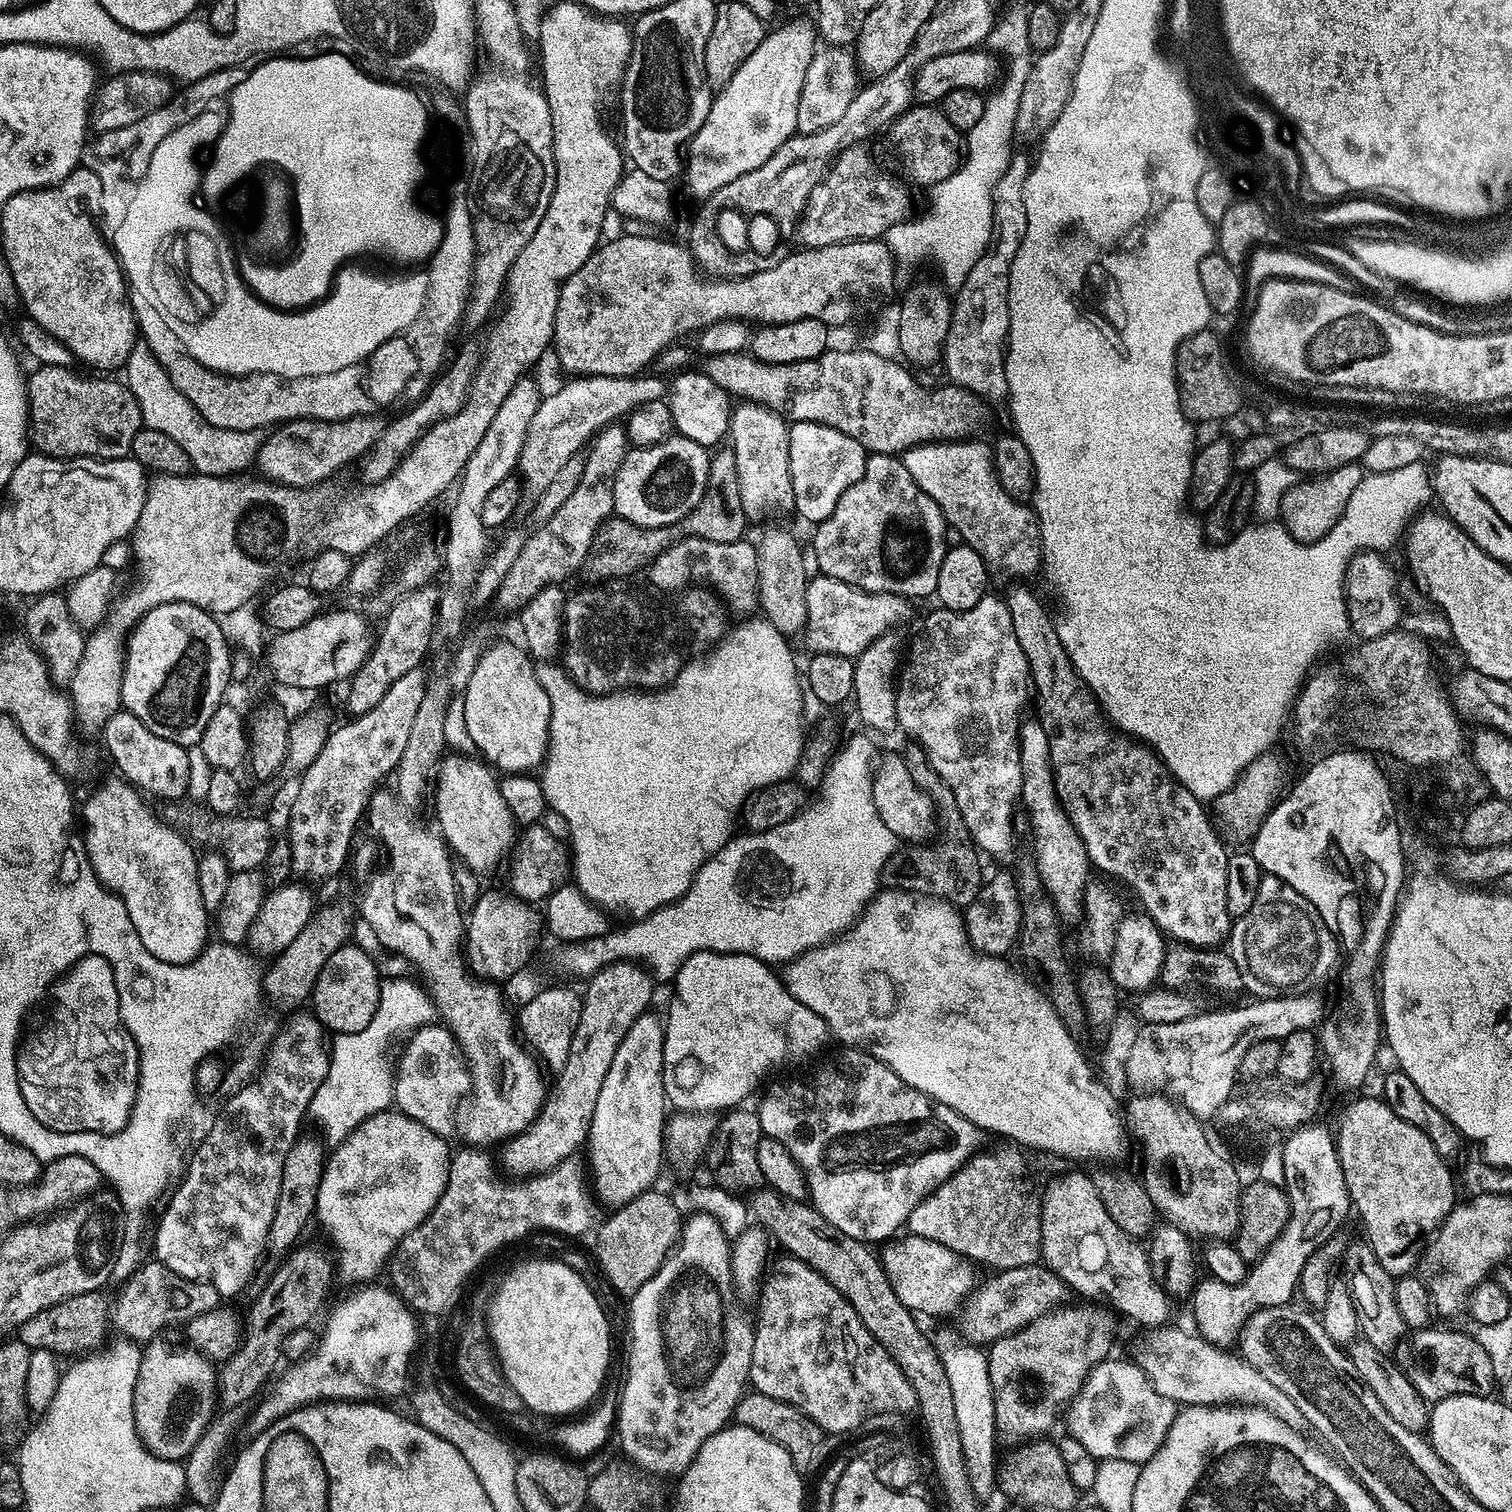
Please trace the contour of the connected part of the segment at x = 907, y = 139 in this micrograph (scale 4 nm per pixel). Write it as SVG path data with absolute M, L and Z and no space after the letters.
M913 106L892 121L886 136L892 139L892 148L904 167L904 172L916 184L935 186L948 180L950 174L960 169L962 159L962 133L946 118L936 106Z

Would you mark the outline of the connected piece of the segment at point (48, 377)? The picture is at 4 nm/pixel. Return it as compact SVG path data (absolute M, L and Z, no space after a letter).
M33 367L28 385L28 431L30 444L41 456L61 458L87 458L90 460L122 460L131 453L134 434L142 426L138 402L126 383L116 380L90 380L78 376L71 367Z

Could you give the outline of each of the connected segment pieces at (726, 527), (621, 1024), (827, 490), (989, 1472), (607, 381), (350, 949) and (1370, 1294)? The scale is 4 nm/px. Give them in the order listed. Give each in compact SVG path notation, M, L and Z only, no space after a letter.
M720 446L711 453L708 461L710 479L704 491L702 502L692 513L679 524L671 524L665 528L639 528L629 520L609 518L593 539L592 552L594 559L590 567L596 571L595 579L600 582L616 582L628 578L631 572L640 566L651 563L653 557L667 551L676 540L686 536L706 538L710 542L734 542L745 539L744 532L750 524L750 518L742 506L742 486L738 478L738 462L734 458L734 450L730 446Z
M620 961L608 964L598 974L591 977L585 985L585 992L581 995L581 1005L578 1025L571 1038L570 1051L567 1054L566 1064L562 1070L555 1075L553 1086L549 1087L545 1095L544 1104L532 1124L523 1132L511 1137L505 1144L505 1160L512 1166L523 1168L526 1174L546 1172L566 1159L571 1159L576 1150L587 1143L589 1128L593 1122L593 1114L598 1104L599 1091L605 1082L606 1072L610 1070L610 1064L614 1060L614 1052L625 1037L630 1026L649 1009L652 998L651 973L635 961Z
M814 422L793 423L790 428L790 435L792 437L790 474L794 478L792 490L794 508L800 511L802 519L809 520L809 525L815 526L821 520L830 518L830 514L834 514L834 506L838 502L838 498L842 498L844 491L850 486L854 486L854 482L858 482L858 478L862 478L866 453L861 444L854 442L854 438L842 434L837 428L822 426Z
M956 1332L935 1333L934 1343L938 1350L938 1358L942 1360L942 1370L946 1370L950 1391L954 1394L958 1438L962 1438L962 1454L966 1458L970 1486L974 1486L976 1496L987 1498L998 1488L998 1460L996 1464L998 1433L994 1414L994 1394L990 1386L990 1370L985 1349L977 1346L971 1339L961 1336Z
M653 374L584 376L567 382L569 384L562 385L557 392L549 396L547 393L538 410L534 410L534 418L530 418L530 430L526 432L518 472L536 490L545 488L550 478L570 462L570 458L580 456L582 449L600 429L627 417L628 413L646 402L665 399L670 391L665 377Z
M345 942L334 954L326 958L326 966L318 974L310 995L311 1015L332 1034L354 1034L370 1026L380 997L381 973L376 973L376 964L352 942Z
M1359 1239L1344 1252L1345 1273L1343 1272L1356 1307L1356 1327L1363 1339L1370 1341L1378 1348L1388 1350L1391 1344L1406 1332L1404 1319L1402 1314L1398 1314L1396 1305L1396 1285L1393 1276L1385 1270L1382 1262L1378 1262L1367 1239Z

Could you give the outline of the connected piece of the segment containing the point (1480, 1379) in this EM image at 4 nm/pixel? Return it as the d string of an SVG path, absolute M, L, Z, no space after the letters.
M1429 1326L1418 1328L1412 1335L1412 1361L1406 1364L1410 1382L1420 1384L1418 1394L1427 1402L1445 1400L1451 1396L1492 1396L1492 1386L1498 1378L1490 1366L1486 1350L1476 1341L1475 1335L1464 1332L1446 1332Z

